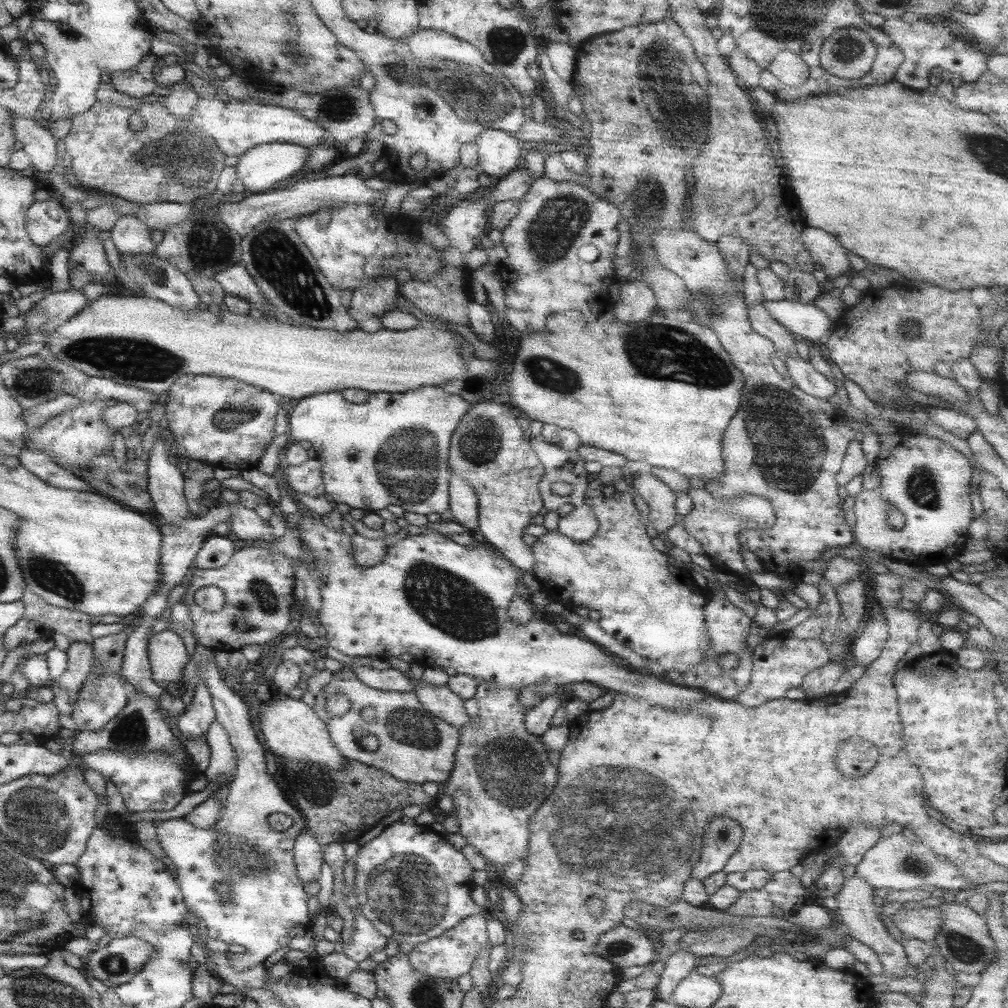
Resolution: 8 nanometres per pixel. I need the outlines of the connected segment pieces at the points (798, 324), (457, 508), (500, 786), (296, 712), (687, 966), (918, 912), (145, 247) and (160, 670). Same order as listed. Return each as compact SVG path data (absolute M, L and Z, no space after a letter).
M785 298L774 302L763 301L763 305L788 332L811 345L823 341L828 334L831 320L813 303Z
M451 472L449 480L449 508L456 523L475 533L478 528L478 497L461 476Z
M480 682L477 686L477 691L473 696L477 700L479 706L478 715L472 717L470 724L463 726L459 729L459 745L455 752L455 763L449 778L442 784L440 784L440 798L451 798L454 808L458 813L458 833L462 834L466 838L467 844L474 846L483 858L486 858L489 867L494 867L498 864L502 868L506 864L510 864L513 860L524 859L528 852L528 839L530 831L529 820L530 817L536 813L536 810L544 804L545 799L548 798L557 783L557 769L548 761L547 748L542 744L542 741L538 736L530 734L524 726L524 719L526 712L523 710L523 706L519 703L518 693L520 688L502 688L495 682Z
M291 697L276 701L270 698L260 702L259 707L258 730L260 730L260 740L267 751L278 758L294 762L312 762L330 770L340 770L345 767L347 758L343 757L334 746L328 732L328 725L307 703Z
M678 948L665 961L663 972L659 975L658 986L654 989L656 999L670 1003L676 986L692 971L696 970L696 956L683 948Z
M923 906L899 910L892 919L904 937L932 942L941 925L941 912L939 908Z
M133 214L120 217L115 225L109 230L112 242L121 256L132 256L133 254L150 254L157 244L154 232L148 230L143 222L137 220Z
M168 628L151 634L148 659L153 680L166 689L168 683L182 681L182 671L188 663L188 650L182 637Z

